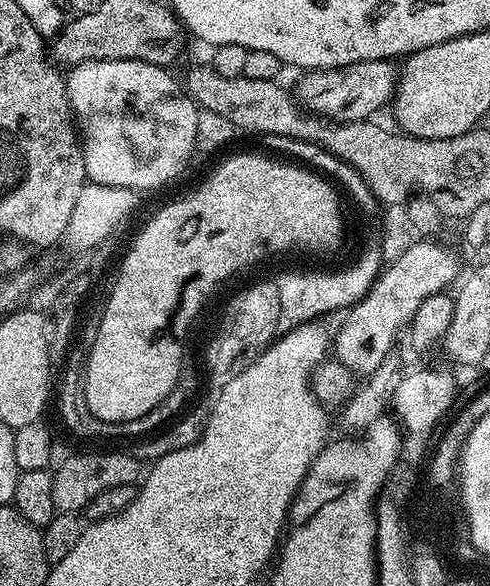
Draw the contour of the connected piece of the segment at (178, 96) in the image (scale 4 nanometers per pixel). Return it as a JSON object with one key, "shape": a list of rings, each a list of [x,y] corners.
{"shape":[[[86,61],[74,66],[66,74],[67,98],[71,100],[71,112],[77,122],[78,132],[81,134],[83,146],[83,158],[85,159],[85,171],[88,182],[104,185],[105,187],[125,187],[142,191],[142,189],[159,189],[166,181],[171,181],[187,165],[191,152],[197,149],[197,123],[201,112],[198,105],[190,96],[170,77],[168,70],[161,65],[150,65],[147,61]]]}

